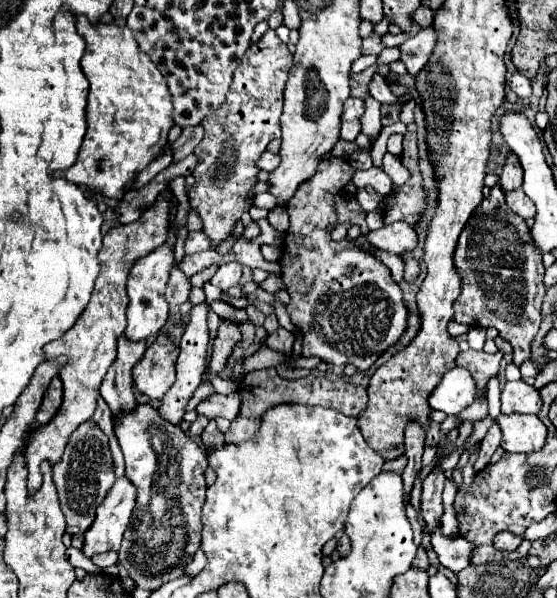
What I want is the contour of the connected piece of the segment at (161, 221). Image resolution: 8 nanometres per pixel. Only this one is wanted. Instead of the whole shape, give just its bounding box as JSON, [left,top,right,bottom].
[25,187,173,487]

